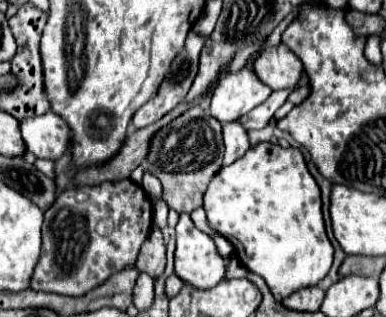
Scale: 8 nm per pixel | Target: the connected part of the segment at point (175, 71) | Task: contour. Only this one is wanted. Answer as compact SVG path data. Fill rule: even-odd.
M190 31L182 53L174 59L174 63L170 67L170 75L166 75L166 79L162 81L158 95L152 97L146 105L142 105L134 113L134 117L132 117L134 129L142 129L150 123L160 121L168 111L172 111L180 101L184 101L184 97L196 77L198 57L200 57L202 47L204 47L204 37Z

